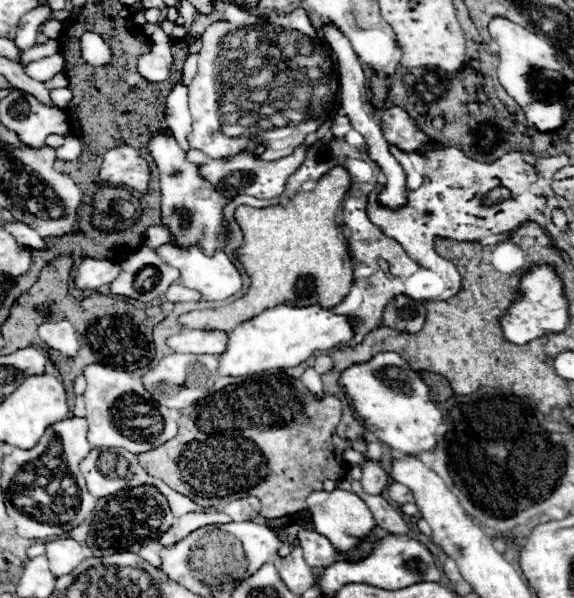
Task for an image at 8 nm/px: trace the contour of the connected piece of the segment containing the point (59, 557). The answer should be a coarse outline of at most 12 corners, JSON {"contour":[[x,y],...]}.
{"contour":[[74,538],[46,542],[54,576],[70,574],[86,556]]}

